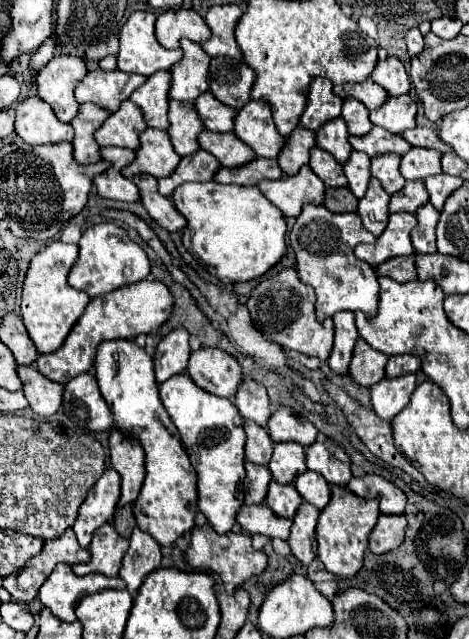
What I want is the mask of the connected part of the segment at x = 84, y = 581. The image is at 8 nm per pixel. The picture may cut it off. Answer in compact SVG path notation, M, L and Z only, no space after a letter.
M57 564L51 572L49 580L39 588L39 600L45 608L53 612L55 618L63 622L73 622L75 608L83 596L101 592L101 590L123 590L125 584L121 578L109 578L103 574L87 574L75 576L71 566Z

